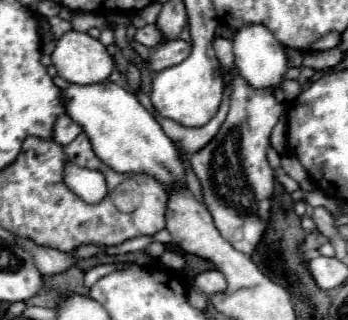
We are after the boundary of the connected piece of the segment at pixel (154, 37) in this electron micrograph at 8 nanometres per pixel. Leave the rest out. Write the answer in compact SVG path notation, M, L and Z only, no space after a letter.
M145 25L143 29L137 29L135 39L145 47L155 47L163 41L163 33L157 29L157 25Z

